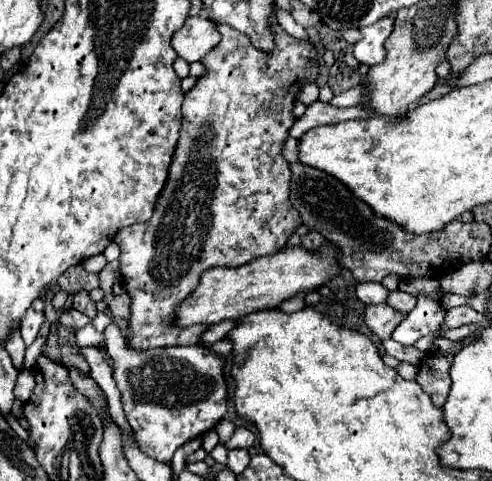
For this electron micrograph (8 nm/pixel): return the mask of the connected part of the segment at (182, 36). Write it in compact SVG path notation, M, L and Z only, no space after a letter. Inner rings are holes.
M204 15L188 17L184 25L172 35L174 51L188 63L200 61L208 51L212 51L212 47L216 47L218 41L220 33L216 31L216 25Z

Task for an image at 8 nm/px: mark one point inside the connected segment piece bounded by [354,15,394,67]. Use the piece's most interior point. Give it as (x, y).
(369, 50)

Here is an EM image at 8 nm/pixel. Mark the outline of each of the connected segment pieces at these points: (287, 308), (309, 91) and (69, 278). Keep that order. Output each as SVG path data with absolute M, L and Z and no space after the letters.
M298 293L294 297L284 301L280 305L280 309L282 309L284 312L287 312L287 313L300 311L304 309L304 307L306 306L304 298L305 298L304 293Z
M310 83L310 85L306 85L306 87L300 91L298 99L300 99L302 103L314 103L314 101L318 101L318 91L320 91L320 87L318 87L316 83Z
M76 265L76 267L70 267L70 269L60 277L60 287L72 295L72 293L82 291L82 289L84 289L84 291L98 289L98 287L100 287L100 279L98 279L96 273L88 273L88 271L84 271L82 265Z

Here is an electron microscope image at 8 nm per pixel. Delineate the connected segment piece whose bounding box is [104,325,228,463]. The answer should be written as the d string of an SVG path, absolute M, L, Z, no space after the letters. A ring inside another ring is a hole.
M110 325L110 327L104 331L104 335L106 335L106 345L104 345L104 349L106 349L106 353L110 355L110 359L112 359L112 363L114 363L114 381L116 381L116 385L118 385L120 393L122 393L122 405L124 405L126 419L128 419L128 423L132 425L132 429L134 429L134 433L136 433L136 441L138 441L140 451L144 451L148 457L152 457L152 459L156 459L156 461L168 463L168 461L172 459L174 451L176 451L180 445L184 445L186 441L190 441L190 439L194 439L194 437L200 437L200 435L204 435L206 431L214 429L214 425L216 425L216 423L224 417L224 413L228 411L228 403L226 403L226 381L224 381L224 375L222 375L224 363L222 363L222 359L220 359L218 355L214 355L208 347L204 347L204 345L188 345L188 347L164 347L164 349L132 351L132 349L124 343L124 337L120 335L120 331L118 331L116 325Z

